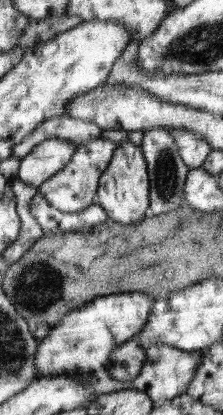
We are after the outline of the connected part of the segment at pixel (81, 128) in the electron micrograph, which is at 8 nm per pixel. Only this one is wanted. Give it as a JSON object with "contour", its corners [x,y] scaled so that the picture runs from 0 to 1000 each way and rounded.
{"contour":[[[323,277],[242,280],[188,294],[188,308],[152,318],[152,352],[220,333],[283,333],[345,347],[453,333],[457,311],[426,294],[345,287]]]}

